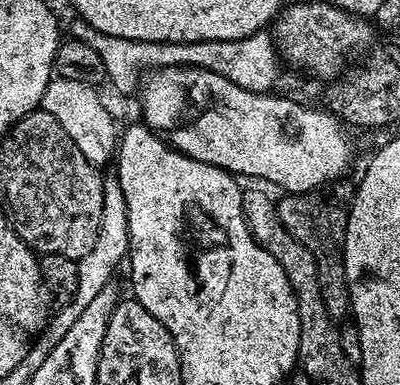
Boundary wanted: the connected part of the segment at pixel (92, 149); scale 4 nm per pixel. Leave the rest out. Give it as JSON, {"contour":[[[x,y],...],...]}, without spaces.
{"contour":[[[56,77],[49,80],[47,89],[41,98],[40,110],[51,113],[59,125],[63,125],[67,137],[75,141],[77,154],[95,166],[101,167],[105,162],[114,158],[119,142],[119,127],[113,124],[113,115],[105,108],[100,99],[98,88],[79,85],[79,81],[67,81]]]}

